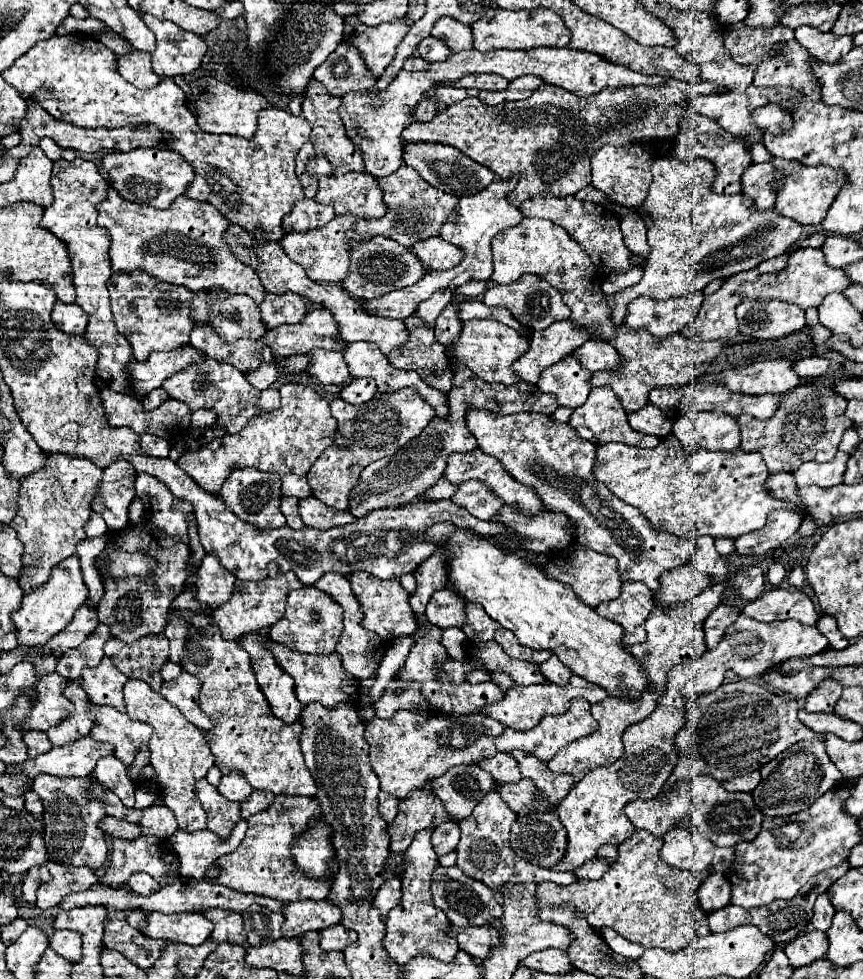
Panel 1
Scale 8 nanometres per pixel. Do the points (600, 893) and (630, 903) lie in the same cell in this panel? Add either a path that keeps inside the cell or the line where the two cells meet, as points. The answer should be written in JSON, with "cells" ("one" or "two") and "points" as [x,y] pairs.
{"cells":"one","points":[[614,901]]}

